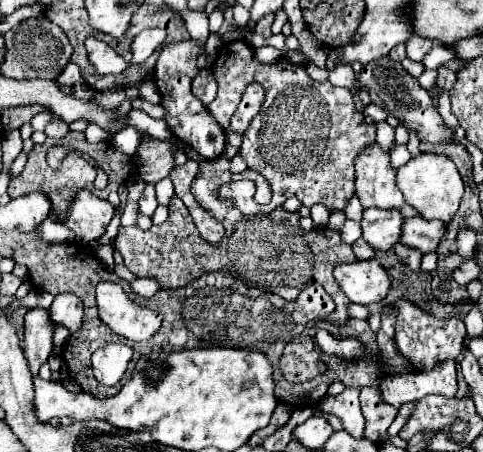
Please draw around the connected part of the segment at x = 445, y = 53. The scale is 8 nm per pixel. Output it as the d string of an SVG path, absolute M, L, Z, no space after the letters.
M436 42L434 48L426 54L426 58L424 58L424 66L426 66L426 68L438 68L440 64L444 64L444 62L448 62L448 60L452 60L452 58L456 58L454 48Z

